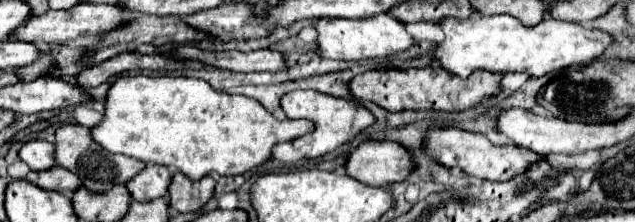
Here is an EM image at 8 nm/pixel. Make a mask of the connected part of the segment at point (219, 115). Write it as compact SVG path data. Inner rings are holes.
M118 77L116 83L108 89L106 115L104 121L92 129L94 141L112 153L124 153L140 161L150 161L178 169L190 179L198 181L210 173L218 175L244 175L250 169L272 159L272 149L278 143L294 141L306 133L314 131L314 125L308 119L286 119L278 121L264 105L246 95L228 95L214 91L202 79L190 77Z

